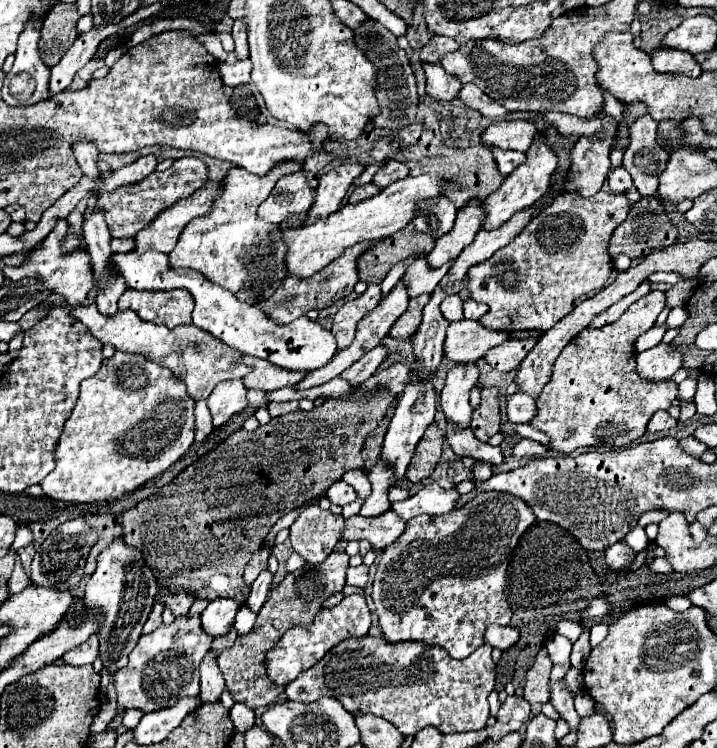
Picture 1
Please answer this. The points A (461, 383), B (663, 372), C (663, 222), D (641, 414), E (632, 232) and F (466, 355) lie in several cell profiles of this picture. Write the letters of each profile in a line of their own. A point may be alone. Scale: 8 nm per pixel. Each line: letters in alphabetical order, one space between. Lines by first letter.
A
B
C E
D
F

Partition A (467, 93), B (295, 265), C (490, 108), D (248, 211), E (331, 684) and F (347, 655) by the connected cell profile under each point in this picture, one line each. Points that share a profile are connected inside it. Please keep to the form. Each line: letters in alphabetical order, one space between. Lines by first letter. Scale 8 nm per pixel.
A C
B
D
E F

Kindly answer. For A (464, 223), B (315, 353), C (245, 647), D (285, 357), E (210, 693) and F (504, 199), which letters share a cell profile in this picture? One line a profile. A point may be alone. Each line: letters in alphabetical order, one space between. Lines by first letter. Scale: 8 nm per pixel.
A
B D
C
E
F

